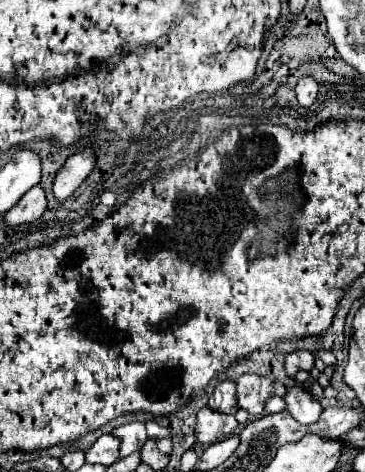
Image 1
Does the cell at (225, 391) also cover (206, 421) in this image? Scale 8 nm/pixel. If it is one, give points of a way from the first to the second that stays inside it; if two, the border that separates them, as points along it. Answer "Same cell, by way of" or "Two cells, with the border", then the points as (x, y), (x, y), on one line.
Two cells, with the border (206, 404), (210, 407), (210, 410), (218, 411), (222, 414), (235, 416)

